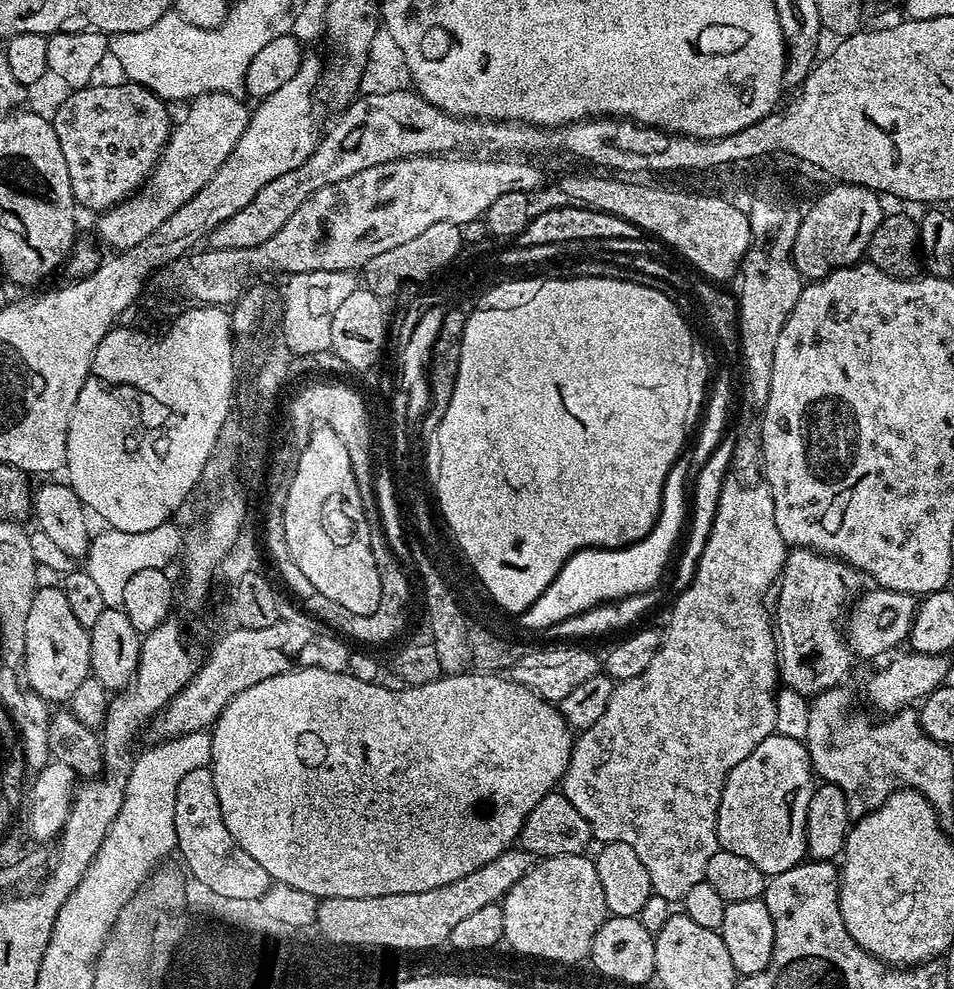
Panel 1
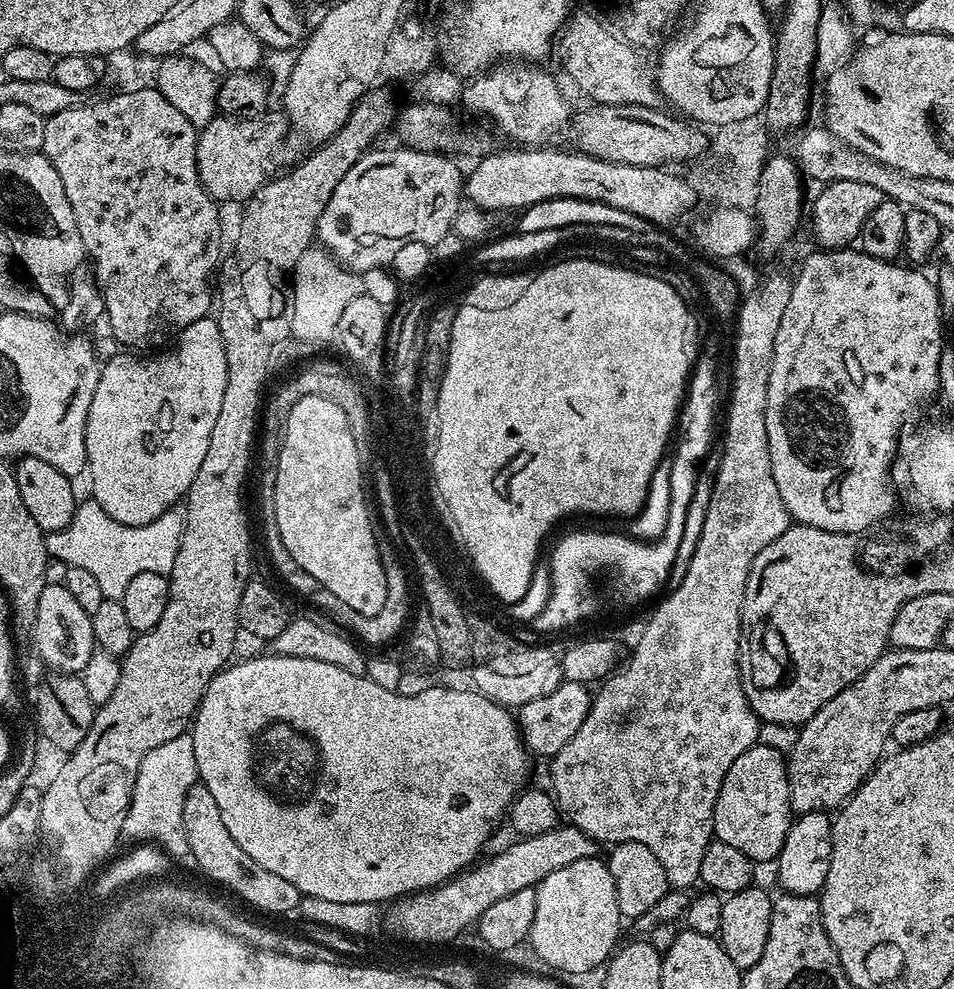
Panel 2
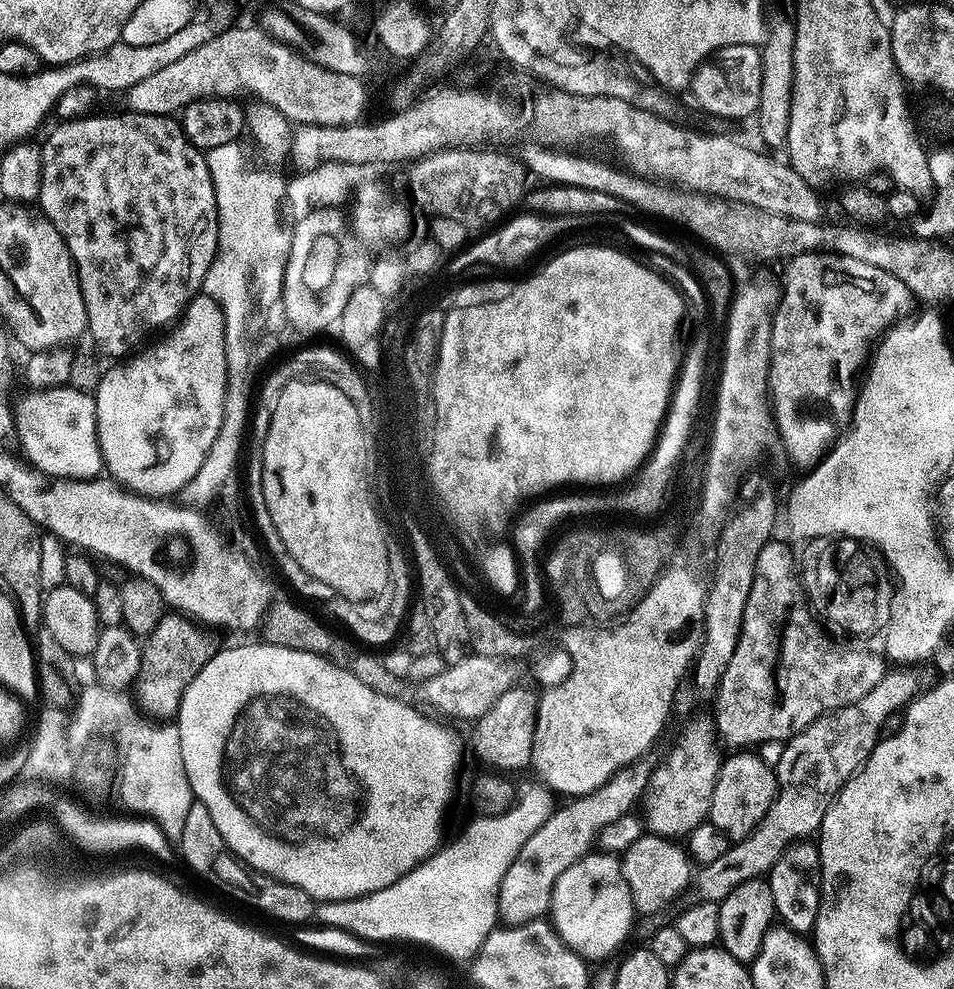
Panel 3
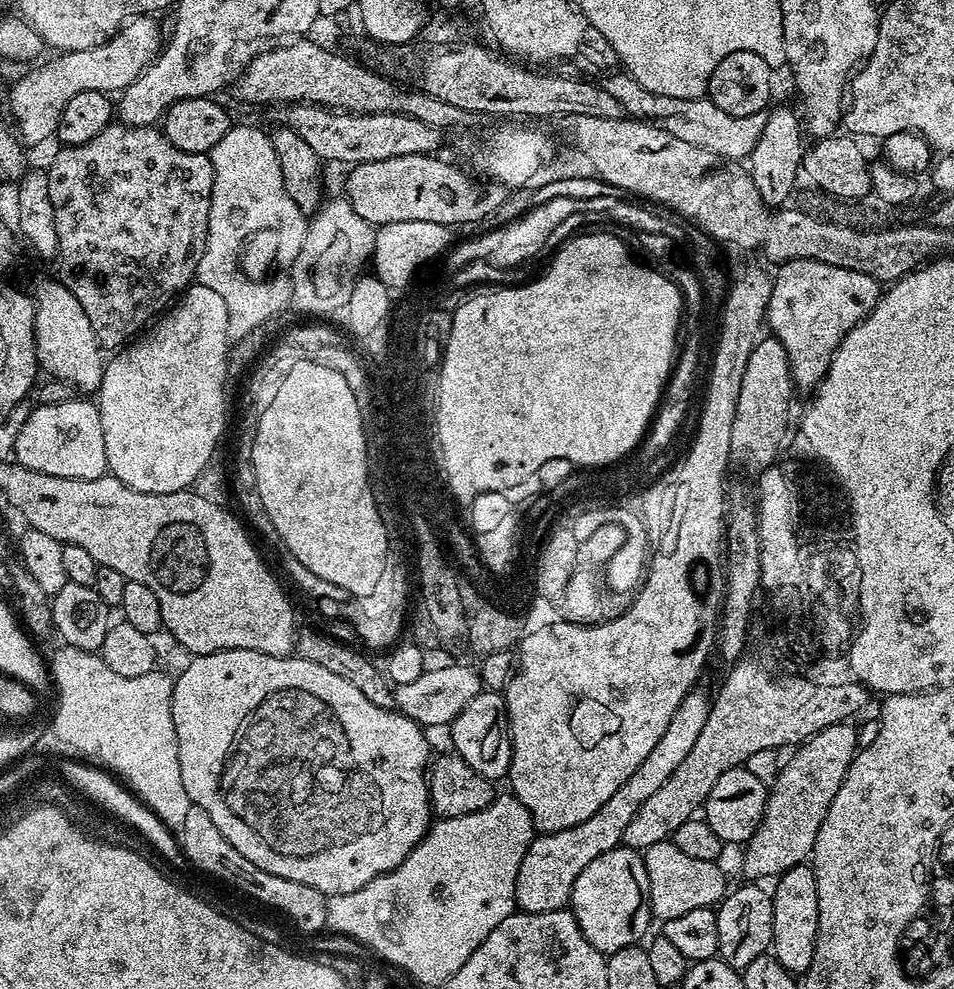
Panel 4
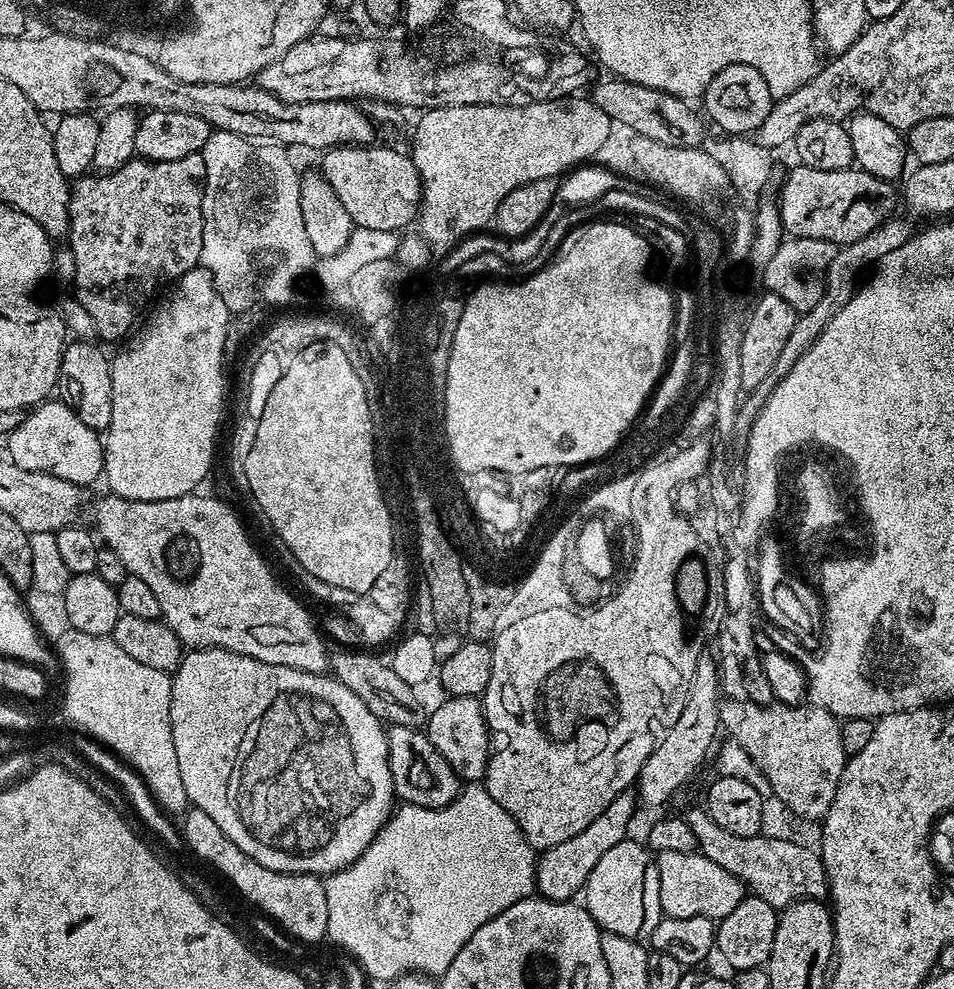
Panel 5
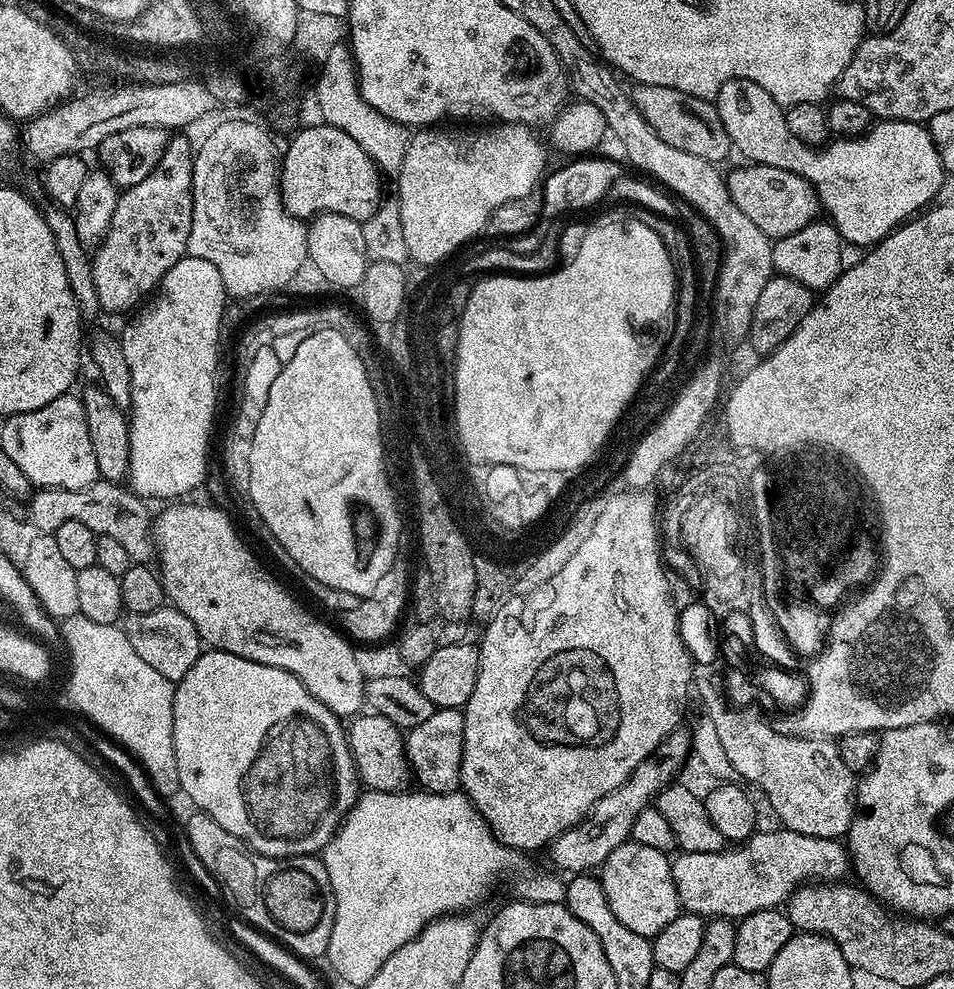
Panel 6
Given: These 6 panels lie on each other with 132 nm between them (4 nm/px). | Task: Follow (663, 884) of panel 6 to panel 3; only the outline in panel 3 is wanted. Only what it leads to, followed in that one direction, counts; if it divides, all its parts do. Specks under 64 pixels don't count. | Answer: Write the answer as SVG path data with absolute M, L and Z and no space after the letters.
M589 854L583 856L581 860L576 862L574 866L570 868L570 870L566 870L566 874L562 874L559 879L556 880L556 886L552 891L552 907L550 909L550 923L553 928L555 928L556 932L560 936L560 940L564 943L569 950L576 953L577 956L580 957L581 960L585 962L593 962L592 960L596 960L595 962L603 962L613 954L612 952L616 952L620 947L624 944L624 939L627 938L628 935L632 932L632 923L638 920L638 913L636 911L636 907L634 906L634 902L630 898L630 886L626 886L626 878L622 874L622 870L620 869L620 861L617 859L615 855L612 854Z

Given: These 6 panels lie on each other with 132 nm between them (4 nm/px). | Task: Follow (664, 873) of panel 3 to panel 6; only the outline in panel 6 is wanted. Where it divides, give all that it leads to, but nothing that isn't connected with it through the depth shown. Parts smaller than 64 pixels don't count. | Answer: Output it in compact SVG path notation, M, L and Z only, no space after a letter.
M783 826L777 832L757 830L739 846L714 854L680 852L672 860L672 877L680 907L705 918L739 922L758 910L779 909L801 885L840 882L850 872L848 849L839 839L814 838Z

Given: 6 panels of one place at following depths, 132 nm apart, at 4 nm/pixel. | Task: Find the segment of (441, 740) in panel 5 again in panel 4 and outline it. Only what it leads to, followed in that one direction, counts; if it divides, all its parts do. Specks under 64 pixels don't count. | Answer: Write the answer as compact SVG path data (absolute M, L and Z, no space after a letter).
M482 690L452 719L452 744L455 755L461 756L487 780L500 782L507 777L512 757L512 734L508 730L508 714L499 691Z

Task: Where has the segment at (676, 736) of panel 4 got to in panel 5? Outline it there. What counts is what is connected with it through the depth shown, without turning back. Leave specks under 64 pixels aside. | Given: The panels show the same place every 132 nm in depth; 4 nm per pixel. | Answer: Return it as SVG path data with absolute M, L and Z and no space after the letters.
M635 791L620 792L586 830L574 834L574 838L566 838L566 842L558 842L558 846L545 848L539 853L536 861L536 892L546 900L572 900L583 889L590 878L590 870L598 863L598 858L618 846L629 835L628 827L632 824L632 815L638 809L638 797Z

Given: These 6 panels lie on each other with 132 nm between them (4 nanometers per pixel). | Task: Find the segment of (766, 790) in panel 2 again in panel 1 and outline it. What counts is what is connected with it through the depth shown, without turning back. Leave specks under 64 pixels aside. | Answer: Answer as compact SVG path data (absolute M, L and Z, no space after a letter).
M773 734L758 742L730 770L724 783L716 827L720 848L754 862L768 878L805 863L806 810L814 791L812 780L812 763L808 761L808 746L803 740Z

